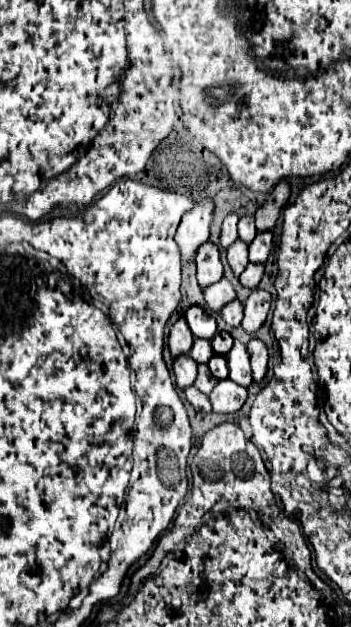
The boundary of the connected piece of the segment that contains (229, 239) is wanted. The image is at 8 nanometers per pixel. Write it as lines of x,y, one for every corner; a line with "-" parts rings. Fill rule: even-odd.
228,214
224,218
224,224
222,224
222,234
220,234
220,246
226,250
228,246
232,246
236,242
236,224
238,224
238,216
236,214

